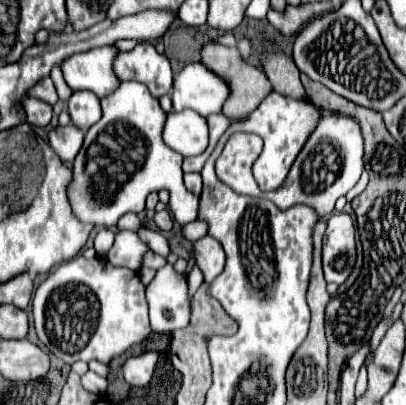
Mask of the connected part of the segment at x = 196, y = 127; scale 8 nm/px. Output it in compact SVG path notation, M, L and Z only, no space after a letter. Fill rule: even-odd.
M191 109L181 113L171 111L163 129L163 141L183 157L201 155L209 143L207 119Z

